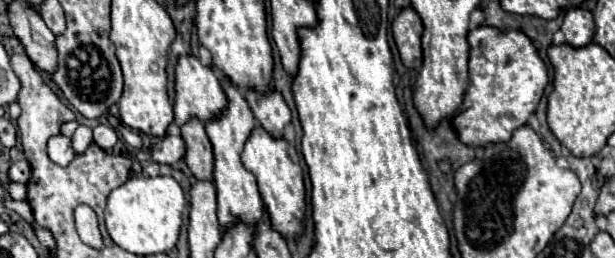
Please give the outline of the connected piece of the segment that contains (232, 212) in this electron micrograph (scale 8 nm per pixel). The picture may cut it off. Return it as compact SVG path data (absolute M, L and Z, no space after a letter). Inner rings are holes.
M223 79L223 91L227 95L227 109L221 113L219 119L205 123L205 131L211 139L213 153L215 153L215 189L217 189L217 215L219 215L219 225L223 229L229 229L233 221L245 221L245 225L255 227L263 217L265 217L265 205L257 189L257 179L251 171L245 169L241 161L241 153L245 147L245 141L249 139L249 133L255 127L255 117L243 97L243 93L233 87L227 79Z

